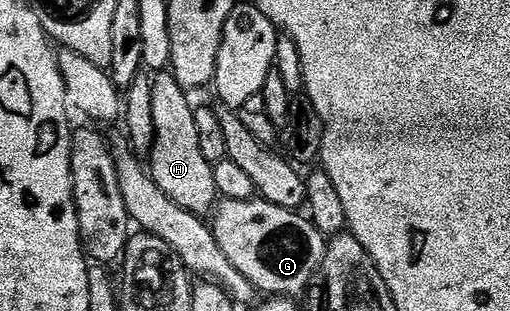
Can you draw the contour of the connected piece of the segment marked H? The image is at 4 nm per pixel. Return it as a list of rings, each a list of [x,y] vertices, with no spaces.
[[[157,73],[151,79],[153,88],[151,89],[151,110],[155,116],[155,145],[151,156],[151,174],[155,185],[175,201],[183,209],[202,217],[208,216],[216,208],[219,196],[215,189],[215,177],[213,176],[213,164],[203,157],[203,152],[199,149],[199,133],[195,129],[195,107],[189,104],[190,92],[179,85],[179,81],[172,73]]]

